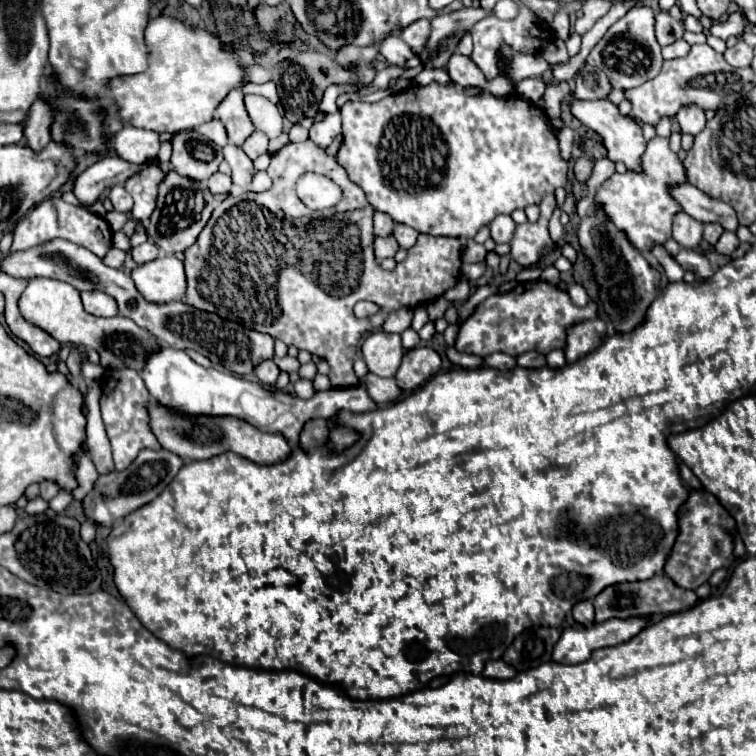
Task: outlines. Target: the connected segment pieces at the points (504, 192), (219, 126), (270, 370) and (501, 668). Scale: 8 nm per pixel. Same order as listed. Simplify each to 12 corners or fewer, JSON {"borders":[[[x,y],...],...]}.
{"borders":[[[414,84],[346,102],[374,210],[474,238],[566,186],[548,116]],[[220,120],[198,128],[202,136],[218,146],[226,146],[226,130]],[[272,360],[256,366],[256,378],[274,386],[280,370]],[[492,660],[482,672],[486,678],[508,680],[514,668],[504,660]]]}

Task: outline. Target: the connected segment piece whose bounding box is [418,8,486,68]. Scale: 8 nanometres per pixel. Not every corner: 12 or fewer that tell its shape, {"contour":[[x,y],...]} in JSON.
{"contour":[[462,8],[432,18],[418,54],[422,68],[446,68],[448,58],[482,8]]}

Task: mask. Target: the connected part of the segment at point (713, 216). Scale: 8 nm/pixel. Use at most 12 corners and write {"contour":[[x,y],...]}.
{"contour":[[692,184],[670,186],[686,214],[724,230],[738,228],[734,208]]}

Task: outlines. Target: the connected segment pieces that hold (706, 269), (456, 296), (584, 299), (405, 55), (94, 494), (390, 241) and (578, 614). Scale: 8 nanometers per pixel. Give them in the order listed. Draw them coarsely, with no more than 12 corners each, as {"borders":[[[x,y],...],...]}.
{"borders":[[[680,248],[676,262],[700,278],[712,276],[708,258],[700,250]],[[462,279],[443,297],[450,301],[466,301],[470,285]],[[570,284],[568,294],[576,306],[588,304],[588,292],[580,284]],[[400,36],[380,42],[380,54],[390,64],[404,64],[414,56]],[[142,450],[100,476],[82,500],[102,526],[152,502],[184,466],[170,450]],[[394,236],[376,238],[376,260],[392,258],[398,250]],[[588,600],[572,608],[574,620],[582,626],[594,622],[594,608]]]}

